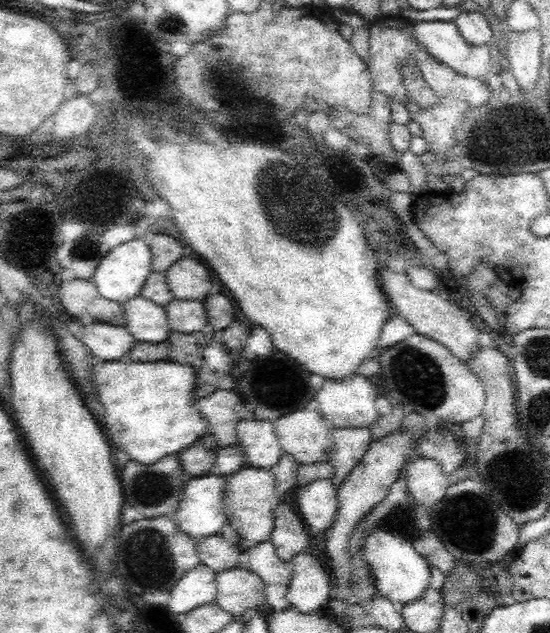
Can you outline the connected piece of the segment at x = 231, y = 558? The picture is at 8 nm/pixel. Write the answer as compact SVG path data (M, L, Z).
M221 534L197 540L197 552L201 556L201 562L217 574L241 566L245 558L245 550L239 544L227 542Z

